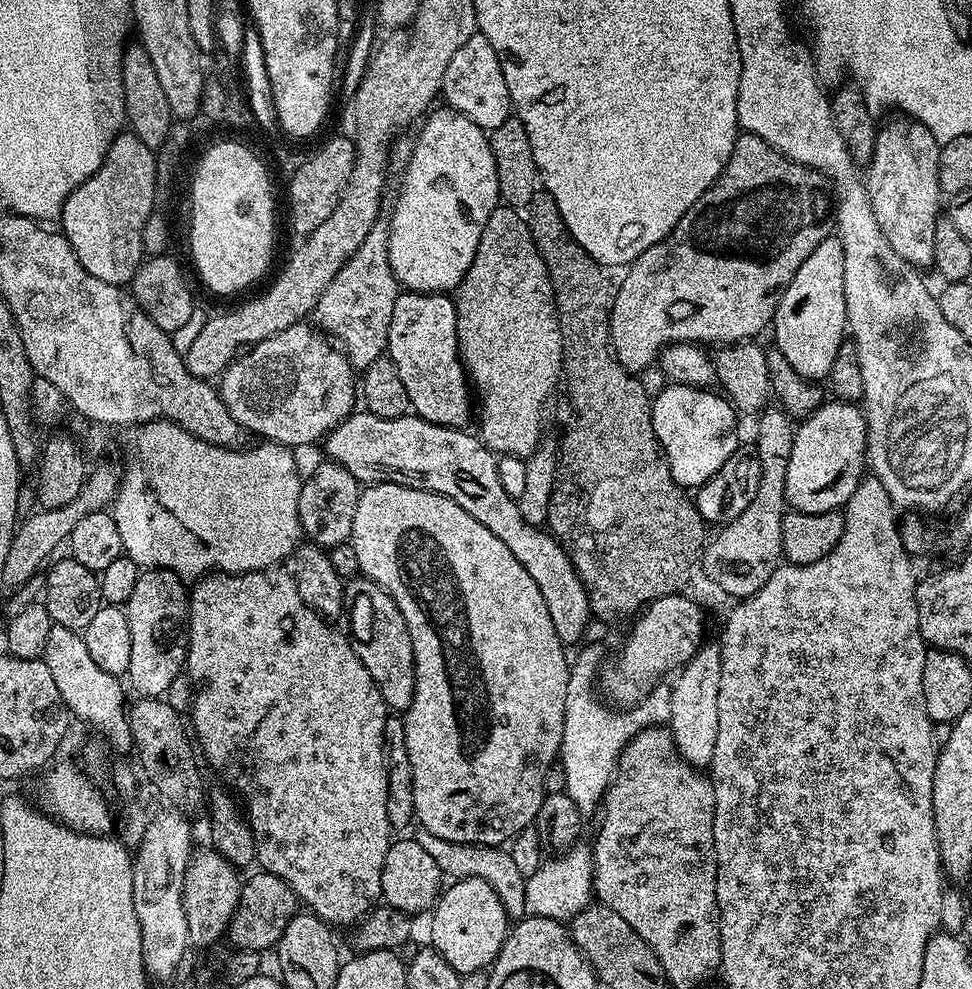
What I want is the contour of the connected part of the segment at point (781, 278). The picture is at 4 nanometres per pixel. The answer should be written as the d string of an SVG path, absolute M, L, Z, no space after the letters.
M749 132L737 135L734 150L730 154L722 174L718 174L718 178L708 187L706 194L702 194L702 198L698 198L698 202L694 202L694 206L690 210L686 210L686 214L682 214L682 218L676 223L674 230L670 230L670 234L665 240L660 240L654 246L650 246L650 250L646 250L638 259L627 265L625 272L628 273L625 274L620 289L617 292L615 289L614 295L611 297L608 314L608 339L612 345L612 354L616 357L617 362L627 372L640 374L640 371L647 364L655 365L660 353L673 342L700 346L707 346L706 344L731 346L751 341L767 324L769 327L776 315L776 307L780 304L780 293L790 282L790 278L794 278L794 274L798 274L798 266L802 266L804 261L806 255L804 236L811 234L816 220L822 219L827 212L829 215L830 196L828 204L828 196L824 193L824 184L826 188L824 173L786 158L778 150L771 148L762 138Z

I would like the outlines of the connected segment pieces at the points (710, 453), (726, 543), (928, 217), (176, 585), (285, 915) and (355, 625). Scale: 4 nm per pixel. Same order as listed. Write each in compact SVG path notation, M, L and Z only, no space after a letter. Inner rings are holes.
M669 383L652 400L654 434L668 460L670 474L685 490L699 490L718 470L722 462L738 450L736 419L738 413L719 391ZM716 391L716 392L714 392Z
M768 406L759 413L756 422L754 451L760 463L758 494L754 494L754 502L750 502L738 518L723 525L717 531L720 533L707 541L702 552L705 574L735 598L747 598L762 590L762 586L770 582L770 574L781 567L784 550L782 522L786 515L786 470L790 467L790 454L794 450L794 420L783 408Z
M903 114L897 117L897 120L892 120L889 124L879 125L873 156L866 164L868 197L872 203L874 218L878 218L878 230L886 234L886 242L890 242L890 246L894 246L894 251L902 254L906 262L910 262L915 268L927 270L933 267L934 230L942 212L942 200L940 204L942 191L938 182L938 158L941 145L934 138L934 134L930 134L930 130L926 130L926 126L922 126L917 120Z
M145 567L138 583L130 593L127 604L123 605L130 622L130 666L126 673L127 683L140 698L160 698L165 695L171 682L185 671L188 662L188 598L190 592L185 581L178 574L165 568Z
M263 870L257 873L257 876L243 881L238 906L228 924L226 940L233 944L233 949L263 953L264 948L271 949L280 941L282 930L286 930L286 926L297 916L298 901L294 890L282 878Z
M352 578L345 583L344 599L350 602L346 608L348 624L352 627L350 636L352 648L358 654L362 666L370 670L370 678L378 686L378 694L382 694L385 704L393 713L403 714L407 712L410 702L414 698L414 646L410 642L410 630L406 630L406 618L402 618L402 610L394 602L394 598L382 586L367 578Z

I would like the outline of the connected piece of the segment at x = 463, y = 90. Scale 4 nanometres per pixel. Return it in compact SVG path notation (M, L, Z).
M480 31L466 38L465 44L454 50L454 58L450 58L450 66L446 66L442 100L447 107L466 114L470 122L485 130L502 126L502 122L513 115L510 90L506 90L502 66L498 66L498 54L494 54L494 46L490 46Z

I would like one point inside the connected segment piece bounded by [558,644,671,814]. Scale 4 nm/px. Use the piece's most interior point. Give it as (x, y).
(594, 735)

